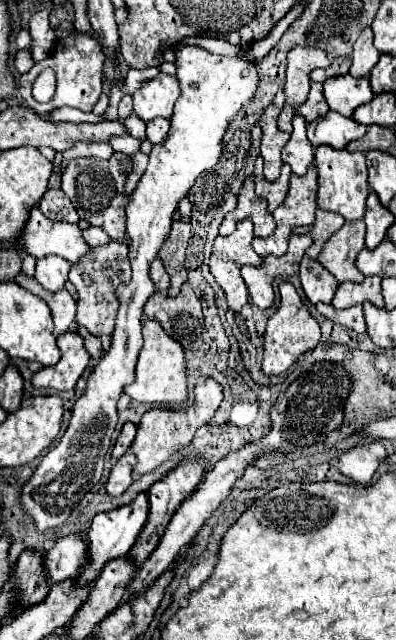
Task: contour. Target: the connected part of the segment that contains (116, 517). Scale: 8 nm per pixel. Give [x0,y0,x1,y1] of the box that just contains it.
[74,494,148,588]

